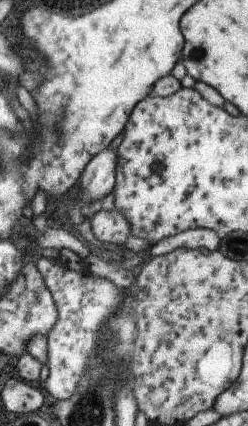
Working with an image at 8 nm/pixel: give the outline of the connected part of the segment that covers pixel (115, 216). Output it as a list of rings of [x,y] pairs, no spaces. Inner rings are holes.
[[[118,208],[112,209],[111,212],[99,211],[96,215],[92,216],[91,222],[96,236],[102,242],[108,244],[124,246],[128,242],[128,238],[133,235],[132,222]]]

